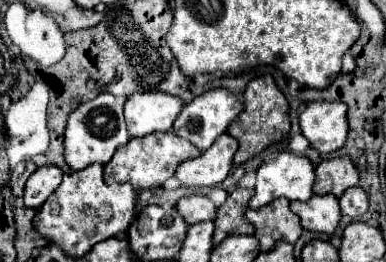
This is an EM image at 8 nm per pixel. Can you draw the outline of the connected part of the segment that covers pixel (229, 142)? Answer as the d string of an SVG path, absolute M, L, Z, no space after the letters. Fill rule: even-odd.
M223 133L223 137L219 137L219 141L211 145L211 149L203 151L195 159L183 161L175 171L175 177L185 187L217 185L227 177L235 151L237 151L237 141L231 135Z

